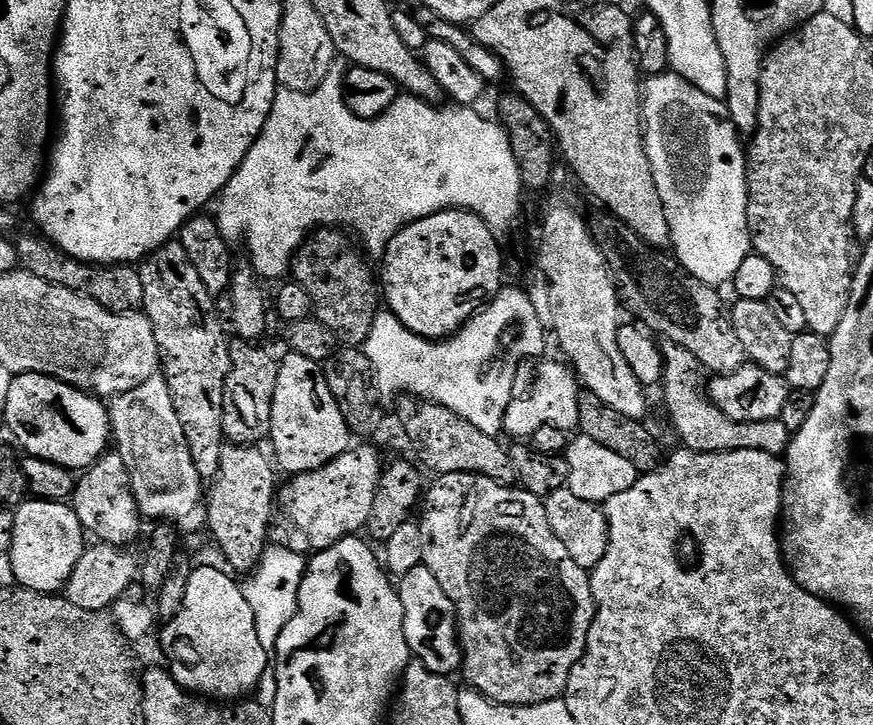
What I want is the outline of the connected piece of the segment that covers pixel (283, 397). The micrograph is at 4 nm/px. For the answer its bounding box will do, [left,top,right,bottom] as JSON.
[270,354,349,474]

